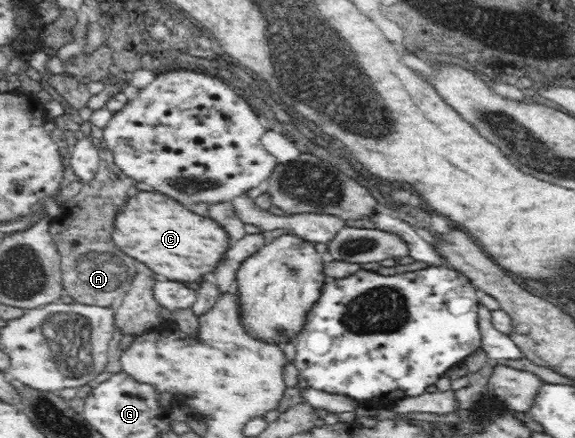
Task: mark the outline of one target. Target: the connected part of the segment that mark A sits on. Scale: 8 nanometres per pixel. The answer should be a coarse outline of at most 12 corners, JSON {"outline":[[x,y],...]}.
{"outline":[[98,146],[99,168],[49,233],[65,294],[120,306],[136,259],[112,242],[140,191]]}

